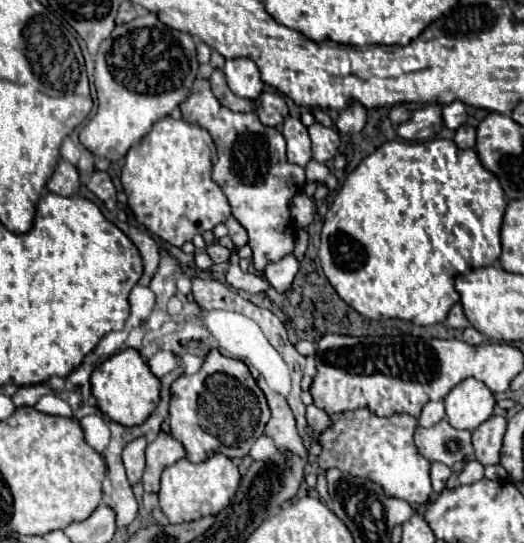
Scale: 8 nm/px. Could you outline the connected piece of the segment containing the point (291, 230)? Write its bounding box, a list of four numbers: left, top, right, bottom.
[181,80,305,270]

